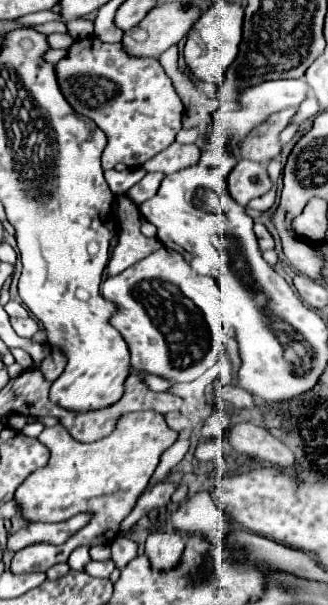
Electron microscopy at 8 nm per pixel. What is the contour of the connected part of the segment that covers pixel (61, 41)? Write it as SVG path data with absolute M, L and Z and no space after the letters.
M53 33L53 35L49 35L49 43L53 43L51 47L53 49L69 49L73 43L75 43L75 39L71 37L71 35L59 35L59 33Z

